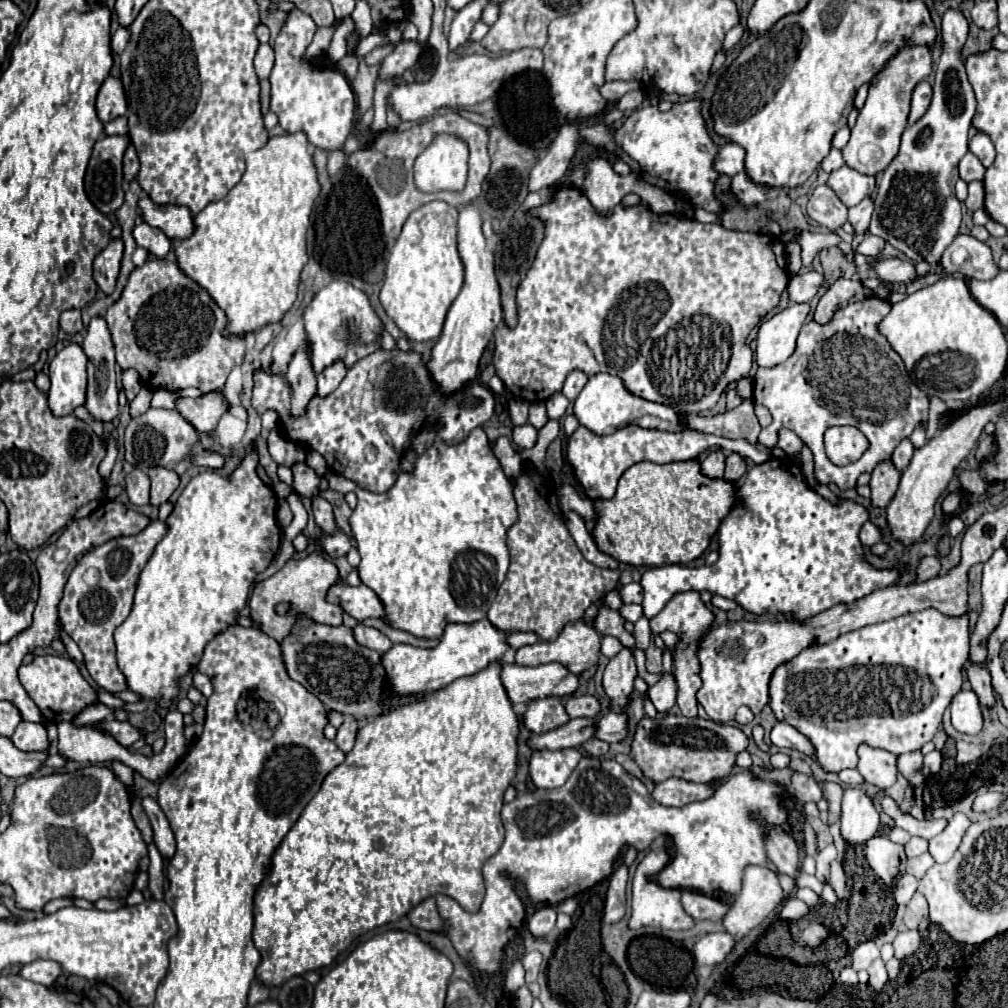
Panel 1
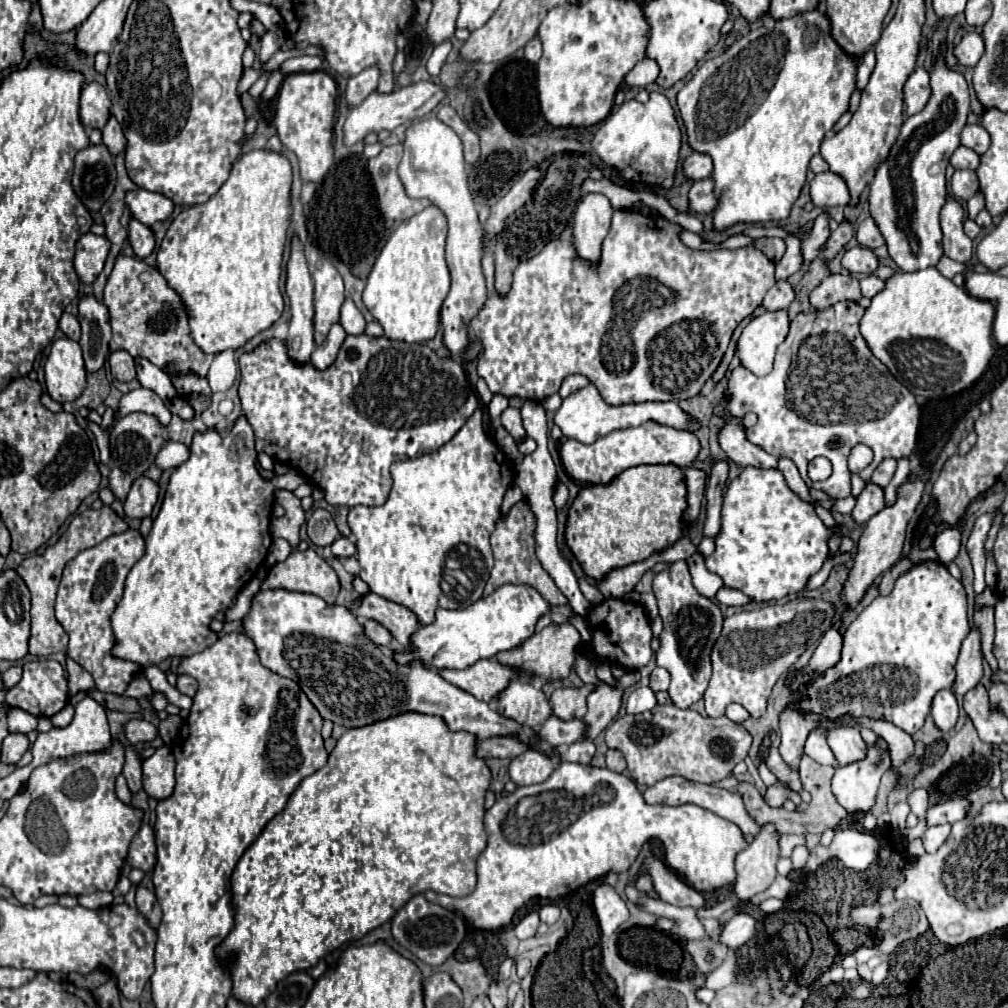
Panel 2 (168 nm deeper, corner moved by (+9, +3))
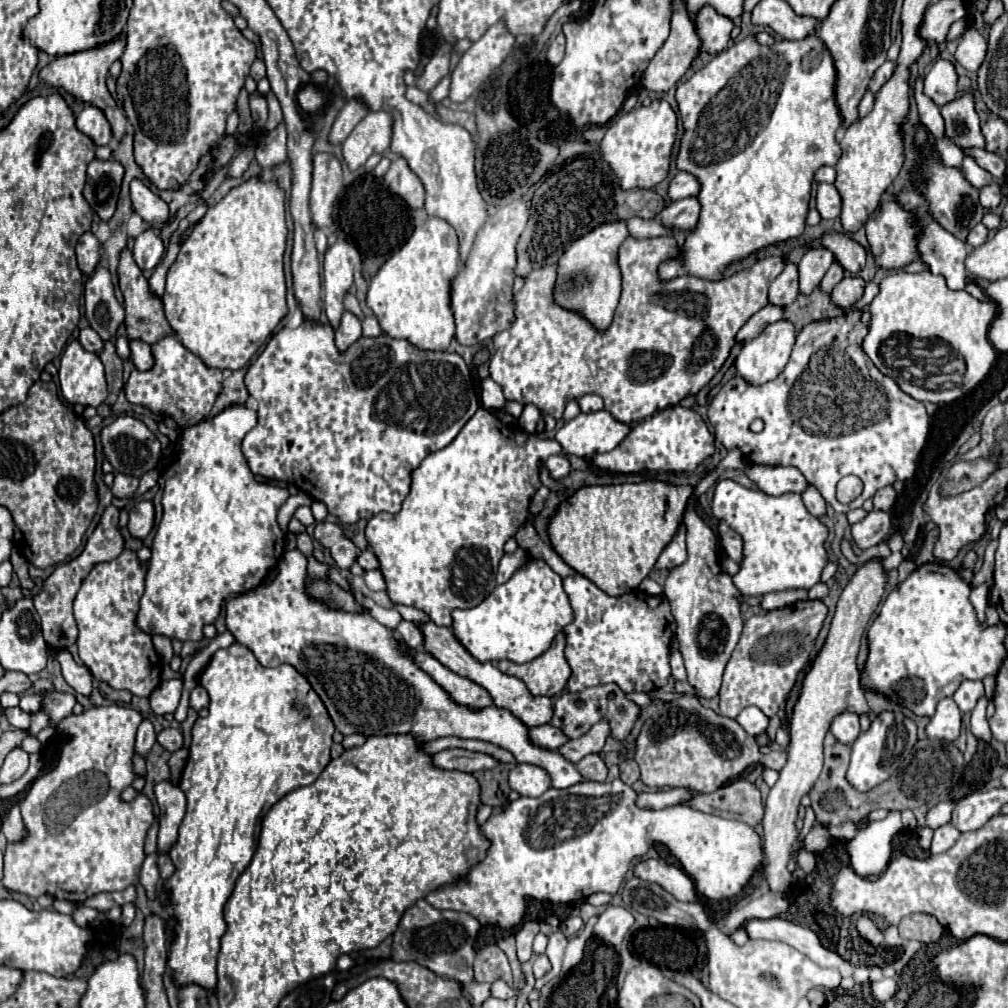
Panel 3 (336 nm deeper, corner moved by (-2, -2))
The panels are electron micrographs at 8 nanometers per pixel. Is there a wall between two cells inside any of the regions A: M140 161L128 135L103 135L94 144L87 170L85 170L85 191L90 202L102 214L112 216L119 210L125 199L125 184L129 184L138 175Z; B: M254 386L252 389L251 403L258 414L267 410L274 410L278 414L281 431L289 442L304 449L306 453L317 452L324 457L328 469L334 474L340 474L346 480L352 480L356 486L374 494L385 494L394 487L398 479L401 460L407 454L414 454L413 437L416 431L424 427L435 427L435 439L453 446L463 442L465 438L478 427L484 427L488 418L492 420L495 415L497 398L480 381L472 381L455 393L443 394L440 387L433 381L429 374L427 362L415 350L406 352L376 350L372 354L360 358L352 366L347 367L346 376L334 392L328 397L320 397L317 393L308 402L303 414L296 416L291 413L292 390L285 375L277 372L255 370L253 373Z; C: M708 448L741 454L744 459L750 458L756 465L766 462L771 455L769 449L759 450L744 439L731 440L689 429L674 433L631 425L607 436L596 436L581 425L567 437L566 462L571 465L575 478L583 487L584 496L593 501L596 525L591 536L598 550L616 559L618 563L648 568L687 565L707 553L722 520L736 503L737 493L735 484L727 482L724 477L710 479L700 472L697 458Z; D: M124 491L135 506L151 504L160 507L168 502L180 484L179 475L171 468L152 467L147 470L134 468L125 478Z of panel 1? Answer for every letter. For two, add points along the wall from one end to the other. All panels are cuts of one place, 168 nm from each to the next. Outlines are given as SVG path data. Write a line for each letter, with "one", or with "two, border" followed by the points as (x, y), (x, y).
A: two, border (129, 141), (122, 157), (122, 178), (125, 183)
B: one
C: two, border (696, 459), (670, 463), (637, 461), (619, 478), (615, 492), (609, 498), (593, 501)
D: two, border (146, 470), (145, 472), (150, 482), (148, 491), (149, 503)

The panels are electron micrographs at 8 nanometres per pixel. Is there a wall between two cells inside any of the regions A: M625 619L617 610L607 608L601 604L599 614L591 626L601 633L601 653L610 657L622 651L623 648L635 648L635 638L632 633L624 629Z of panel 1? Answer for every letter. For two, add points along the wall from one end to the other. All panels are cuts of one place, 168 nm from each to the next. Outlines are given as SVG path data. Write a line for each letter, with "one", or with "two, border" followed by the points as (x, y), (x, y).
A: two, border (601, 635), (613, 635), (625, 647)

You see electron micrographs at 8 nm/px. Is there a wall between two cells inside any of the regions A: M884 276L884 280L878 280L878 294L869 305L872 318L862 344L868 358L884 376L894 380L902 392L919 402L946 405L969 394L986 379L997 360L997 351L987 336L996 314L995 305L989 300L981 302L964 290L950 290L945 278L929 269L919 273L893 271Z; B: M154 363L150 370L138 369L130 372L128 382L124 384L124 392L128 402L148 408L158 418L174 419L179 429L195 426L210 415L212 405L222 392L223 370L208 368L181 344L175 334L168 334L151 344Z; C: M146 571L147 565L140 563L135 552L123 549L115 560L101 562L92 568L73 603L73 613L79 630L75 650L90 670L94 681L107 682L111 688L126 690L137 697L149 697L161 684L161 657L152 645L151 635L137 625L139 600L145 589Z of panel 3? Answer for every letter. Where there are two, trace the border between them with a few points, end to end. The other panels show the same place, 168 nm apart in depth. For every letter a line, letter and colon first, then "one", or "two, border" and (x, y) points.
A: one
B: one
C: one

